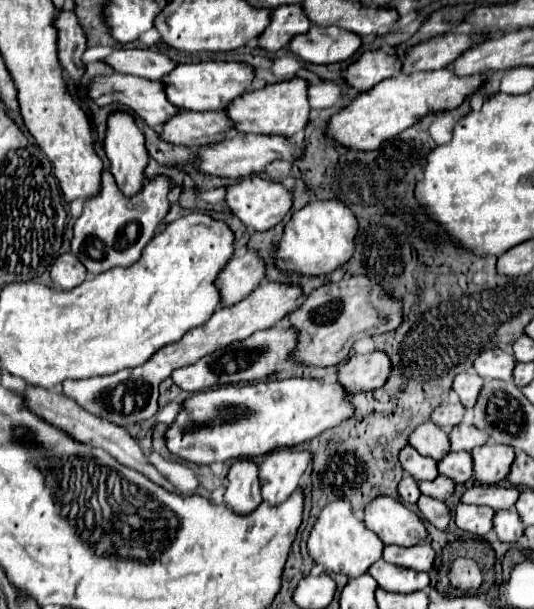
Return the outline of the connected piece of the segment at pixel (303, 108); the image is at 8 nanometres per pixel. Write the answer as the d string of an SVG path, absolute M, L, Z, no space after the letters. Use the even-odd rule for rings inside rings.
M294 77L290 81L266 85L264 89L248 91L248 93L236 97L236 101L232 101L232 105L226 105L224 111L228 113L232 127L236 131L244 133L244 135L254 133L254 135L284 135L284 137L290 137L296 131L304 129L306 123L308 123L310 105L308 105L308 97L306 97L306 81Z

